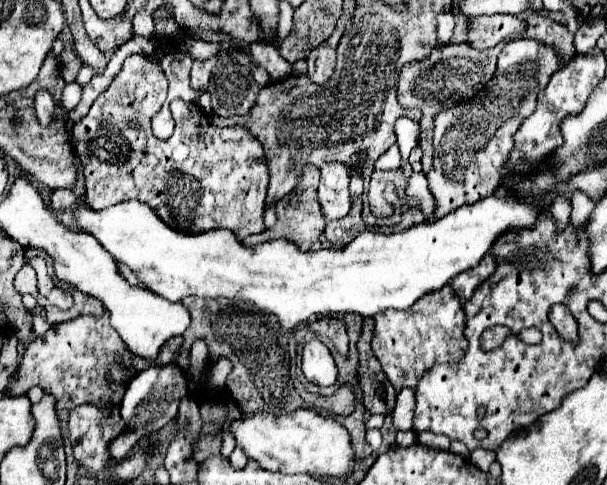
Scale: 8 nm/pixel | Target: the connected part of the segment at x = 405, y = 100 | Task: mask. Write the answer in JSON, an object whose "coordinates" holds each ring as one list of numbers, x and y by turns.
{"coordinates":[[462,42,462,44,446,44,432,50,432,54,420,62,412,62,402,68,400,80,398,80,398,100,404,108,420,108,422,110,422,134,418,146,422,148,422,172,428,172,432,168,432,116,436,116,440,110,452,108,454,102,462,98,472,98,486,86,486,78,492,78,496,72,496,60,502,50,504,42,494,46,492,50,476,50,474,46]]}

